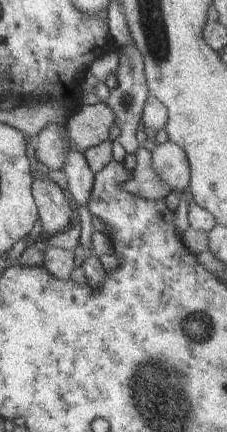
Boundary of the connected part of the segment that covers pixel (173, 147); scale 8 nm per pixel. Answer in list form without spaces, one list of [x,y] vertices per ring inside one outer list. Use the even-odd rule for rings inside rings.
[[[170,140],[165,144],[158,145],[151,152],[151,160],[154,171],[164,183],[172,190],[186,188],[190,183],[191,169],[186,152]]]

